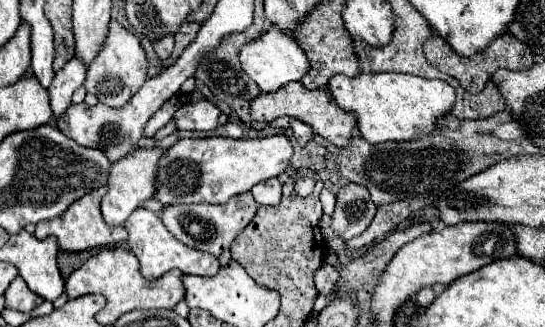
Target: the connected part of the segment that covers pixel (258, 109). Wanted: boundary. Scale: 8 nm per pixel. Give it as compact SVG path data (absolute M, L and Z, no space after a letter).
M290 83L284 85L278 93L262 93L260 97L256 97L252 101L252 119L254 121L274 121L278 117L294 117L306 125L310 125L314 129L314 133L322 135L328 143L336 145L336 147L346 147L350 143L350 139L356 133L356 119L352 113L346 113L342 109L338 109L332 93L328 89L318 89L318 91L310 91L306 89L302 83Z

